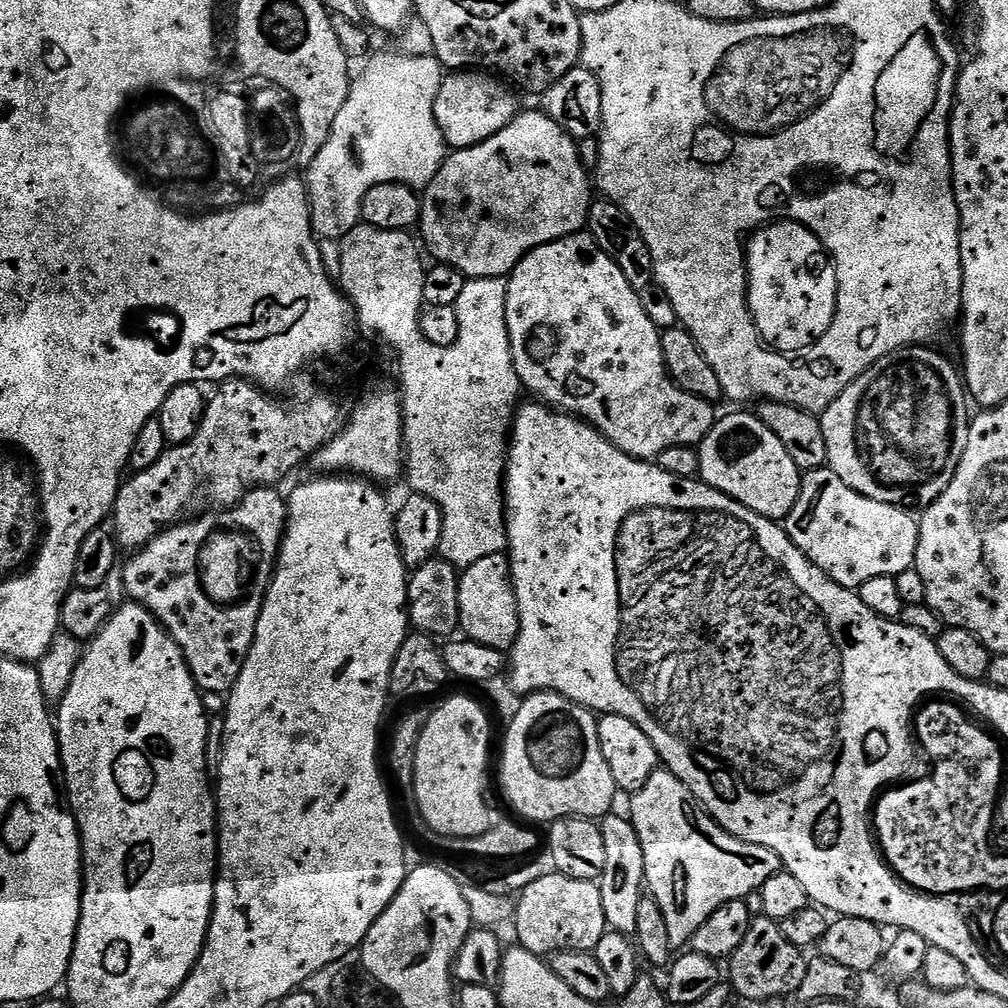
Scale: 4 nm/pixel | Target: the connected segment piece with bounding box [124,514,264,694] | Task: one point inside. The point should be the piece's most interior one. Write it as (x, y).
(215, 643)

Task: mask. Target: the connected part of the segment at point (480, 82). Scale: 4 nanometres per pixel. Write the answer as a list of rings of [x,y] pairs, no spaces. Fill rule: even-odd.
[[[460,70],[455,74],[448,74],[448,77],[445,75],[440,81],[438,98],[434,102],[434,118],[442,130],[445,144],[449,149],[459,150],[472,148],[476,144],[486,142],[492,136],[497,136],[518,114],[515,95],[517,96],[517,93],[503,79],[483,70]]]

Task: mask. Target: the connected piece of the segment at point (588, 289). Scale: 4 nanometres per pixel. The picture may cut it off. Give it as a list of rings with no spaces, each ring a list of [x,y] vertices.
[[[587,234],[564,236],[561,240],[555,240],[549,244],[538,246],[534,251],[528,252],[518,262],[518,266],[507,277],[508,293],[506,294],[506,326],[510,334],[510,346],[512,347],[512,361],[516,367],[516,373],[521,385],[533,392],[537,401],[543,402],[557,410],[563,410],[568,414],[575,414],[585,424],[590,424],[618,450],[635,456],[638,460],[655,461],[662,454],[662,450],[670,450],[670,446],[686,446],[691,444],[698,446],[710,434],[718,419],[718,412],[715,412],[713,401],[703,400],[694,394],[690,394],[684,388],[676,385],[675,380],[668,375],[668,367],[662,354],[661,329],[650,322],[646,310],[642,310],[640,294],[626,282],[622,270],[607,254],[596,245],[594,237]]]

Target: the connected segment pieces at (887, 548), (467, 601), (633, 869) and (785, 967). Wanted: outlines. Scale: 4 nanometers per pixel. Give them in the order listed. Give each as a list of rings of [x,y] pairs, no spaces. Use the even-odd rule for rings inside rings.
[[[825,466],[816,468],[801,479],[798,502],[794,502],[794,510],[790,510],[786,531],[788,537],[798,546],[798,550],[808,556],[811,564],[818,565],[830,579],[838,582],[838,586],[858,590],[862,582],[870,578],[896,577],[915,565],[920,526],[917,517],[912,517],[908,512],[911,511],[907,507],[878,502],[850,490],[850,486],[846,486],[846,482],[838,478],[838,474]]]
[[[504,552],[490,554],[490,558],[478,558],[474,566],[460,572],[458,606],[460,628],[467,639],[482,642],[482,646],[511,649],[520,633],[520,615],[512,585],[512,565]]]
[[[609,814],[603,817],[600,824],[602,838],[606,842],[606,866],[604,873],[598,877],[598,885],[601,890],[602,907],[607,913],[607,927],[611,931],[631,937],[638,926],[638,902],[646,898],[642,842],[638,842],[638,834],[631,819],[627,815],[616,815]]]
[[[763,914],[757,915],[752,925],[746,930],[746,938],[742,938],[742,946],[734,950],[734,954],[727,961],[726,976],[730,981],[731,991],[744,1000],[764,1000],[764,1002],[779,1001],[786,996],[795,997],[802,986],[802,978],[806,978],[808,960],[801,949],[791,944],[791,935],[784,933],[779,923]]]

